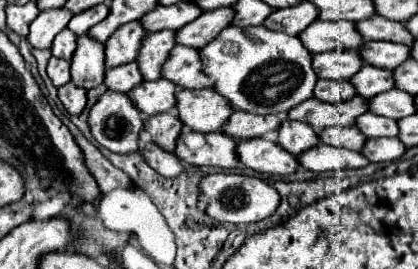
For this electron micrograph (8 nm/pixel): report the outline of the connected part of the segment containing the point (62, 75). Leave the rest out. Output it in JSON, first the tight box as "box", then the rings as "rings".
{"box":[46,57,70,87],"rings":[[[50,57],[48,67],[46,67],[46,73],[48,73],[48,77],[52,79],[54,87],[66,85],[66,83],[70,81],[70,63],[64,61],[64,59],[54,59],[54,57]]]}

